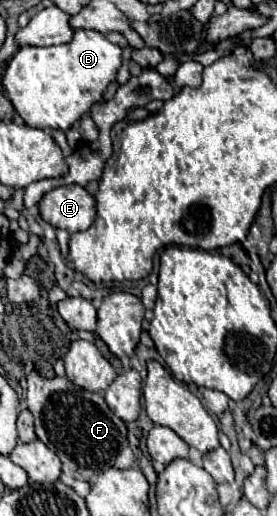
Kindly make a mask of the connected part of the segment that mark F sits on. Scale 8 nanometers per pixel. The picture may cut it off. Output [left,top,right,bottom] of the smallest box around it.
[26,371,126,481]

